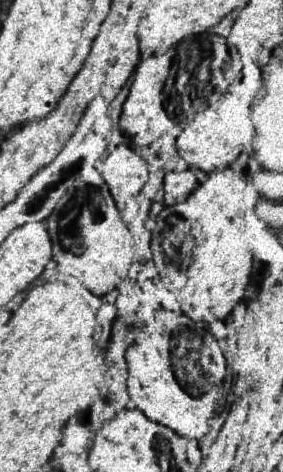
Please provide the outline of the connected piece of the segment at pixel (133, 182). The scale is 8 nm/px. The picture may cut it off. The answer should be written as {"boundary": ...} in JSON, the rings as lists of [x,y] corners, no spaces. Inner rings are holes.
{"boundary":[[[118,146],[104,158],[102,174],[118,196],[136,196],[148,180],[148,166],[130,146]]]}

